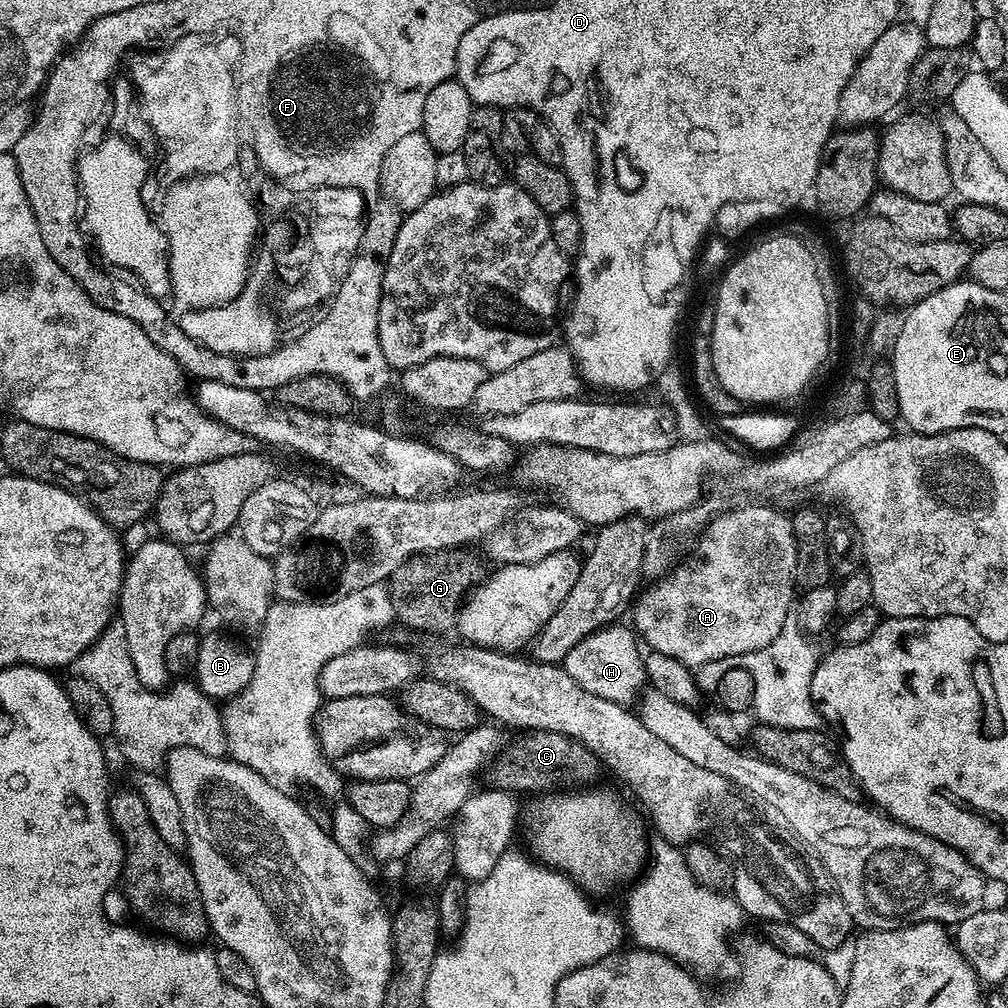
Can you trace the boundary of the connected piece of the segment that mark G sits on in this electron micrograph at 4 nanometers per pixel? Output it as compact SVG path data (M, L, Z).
M472 550L423 552L402 562L386 584L395 619L418 632L444 632L457 623L465 600L484 583L489 572L485 557L475 556Z

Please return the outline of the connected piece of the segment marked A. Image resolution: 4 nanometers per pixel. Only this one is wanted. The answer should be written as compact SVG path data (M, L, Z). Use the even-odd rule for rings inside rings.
M760 502L730 508L716 515L699 537L700 560L693 564L681 563L667 576L657 579L653 588L645 587L639 593L634 604L634 628L642 640L644 635L653 653L699 670L703 664L712 664L715 660L725 662L731 656L760 650L778 636L786 616L794 608L792 592L796 582L796 539L787 515L783 516L776 508L756 503Z

